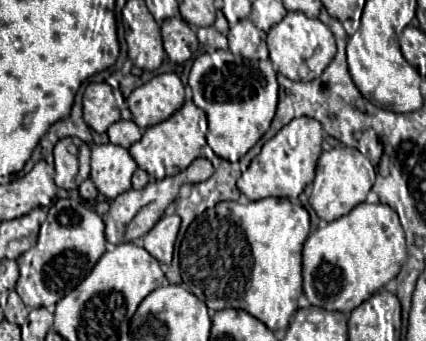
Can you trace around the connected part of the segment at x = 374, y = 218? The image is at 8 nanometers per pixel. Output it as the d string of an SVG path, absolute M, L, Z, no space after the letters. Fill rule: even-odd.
M358 204L346 216L322 224L304 242L304 294L312 306L350 314L358 304L398 276L408 260L398 214L386 204Z

